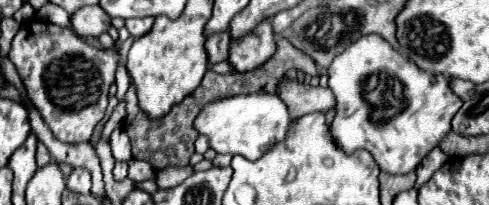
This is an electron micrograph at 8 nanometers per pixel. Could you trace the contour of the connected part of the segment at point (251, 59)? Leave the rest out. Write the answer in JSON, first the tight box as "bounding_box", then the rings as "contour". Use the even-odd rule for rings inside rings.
{"bounding_box":[228,21,274,73],"contour":[[[268,21],[256,25],[256,29],[230,43],[228,63],[234,71],[246,73],[268,61],[274,53],[274,31]]]}

